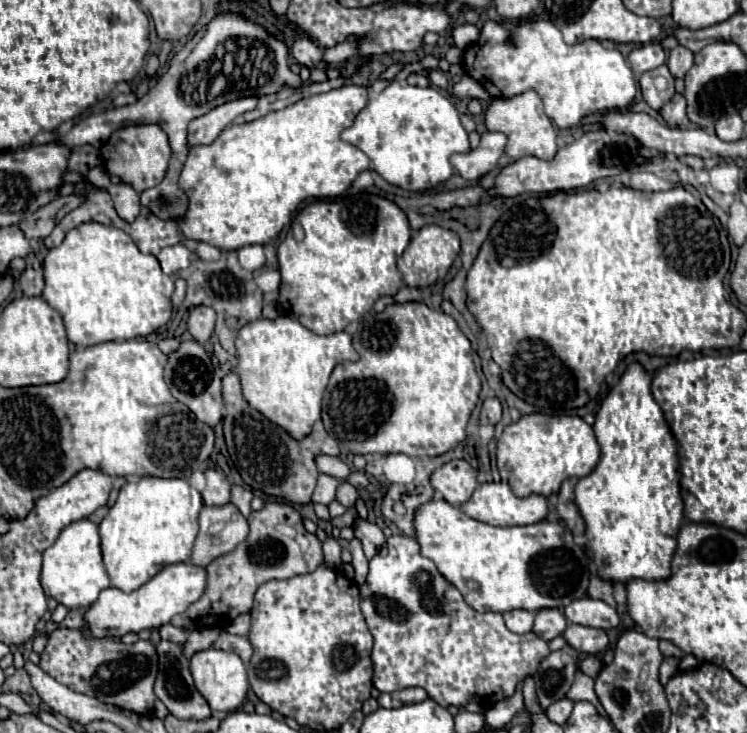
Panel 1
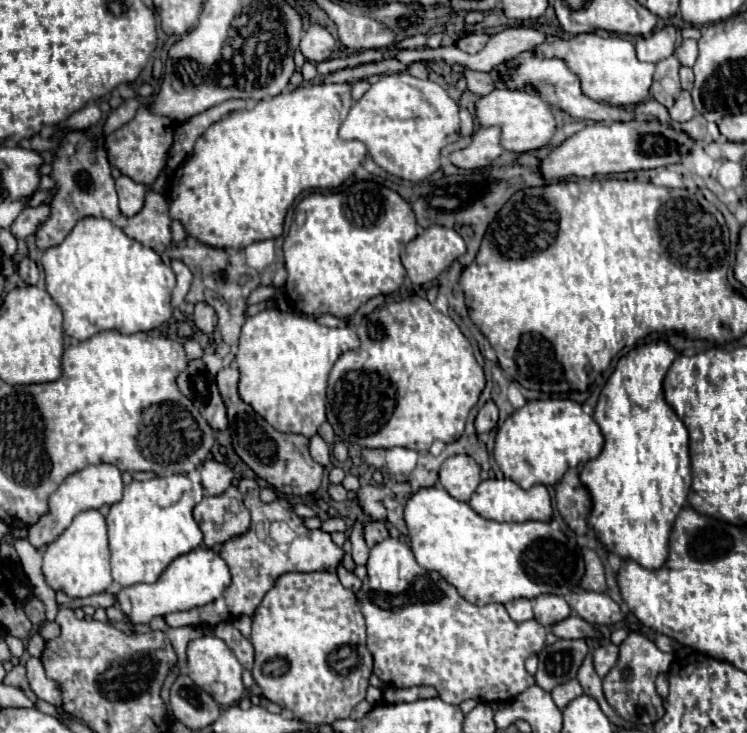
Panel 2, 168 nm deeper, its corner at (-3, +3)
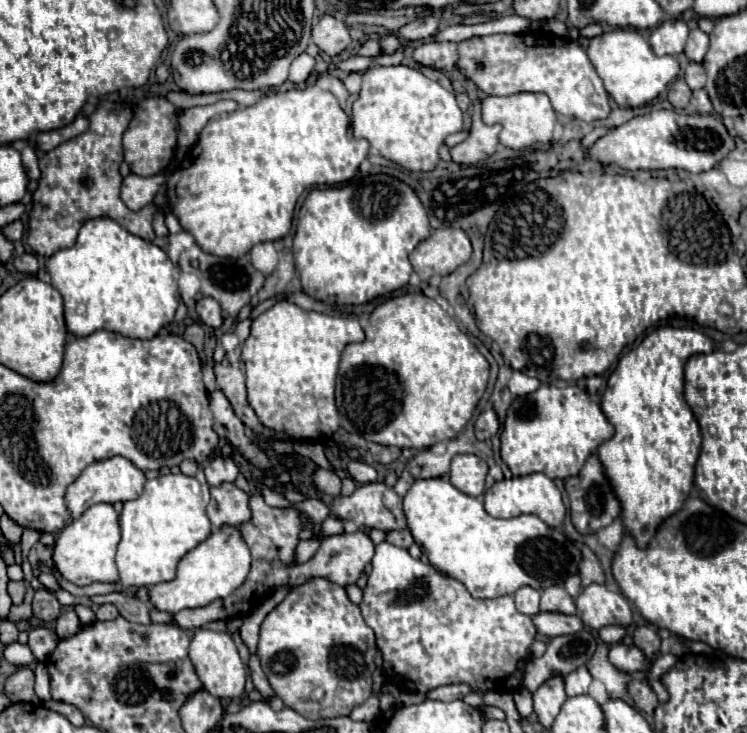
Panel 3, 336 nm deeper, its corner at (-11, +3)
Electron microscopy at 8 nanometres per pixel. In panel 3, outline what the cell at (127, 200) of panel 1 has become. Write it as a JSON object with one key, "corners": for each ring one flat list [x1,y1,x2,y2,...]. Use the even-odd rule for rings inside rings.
{"corners":[[128,174,122,182,122,200,130,210,142,210,144,206,148,206,156,192,166,186,168,182,168,174,156,174,156,176,136,176,136,174]]}

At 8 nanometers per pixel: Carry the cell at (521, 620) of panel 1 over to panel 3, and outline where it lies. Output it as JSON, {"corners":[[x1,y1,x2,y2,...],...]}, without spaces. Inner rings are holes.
{"corners":[[520,588,514,594,514,602,516,602,516,608,526,616,536,616,540,612,540,608,538,608,540,592,534,588]]}

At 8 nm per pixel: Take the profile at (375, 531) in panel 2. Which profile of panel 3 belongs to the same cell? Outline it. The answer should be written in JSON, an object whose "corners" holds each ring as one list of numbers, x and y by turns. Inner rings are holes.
{"corners":[[390,530,386,534,386,540,394,546,400,546,400,548,410,548,410,544,414,542,412,534,408,530]]}

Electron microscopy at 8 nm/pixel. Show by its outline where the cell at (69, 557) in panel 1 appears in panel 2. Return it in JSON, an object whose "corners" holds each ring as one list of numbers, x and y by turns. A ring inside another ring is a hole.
{"corners":[[98,510,80,512,72,524,52,544,48,544,44,552,42,572,50,588,62,590,70,598,84,598,106,592,112,586,112,576,104,516]]}

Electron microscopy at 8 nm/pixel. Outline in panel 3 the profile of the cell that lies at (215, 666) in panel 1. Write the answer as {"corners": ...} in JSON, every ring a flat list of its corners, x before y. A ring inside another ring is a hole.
{"corners":[[198,630,190,642,190,660,196,668,196,674,202,682,202,686,208,692,212,692,212,696,234,700,234,698,240,698,244,694,246,670,244,670,244,664,238,656,236,644,234,644,230,634,212,632,212,630]]}

